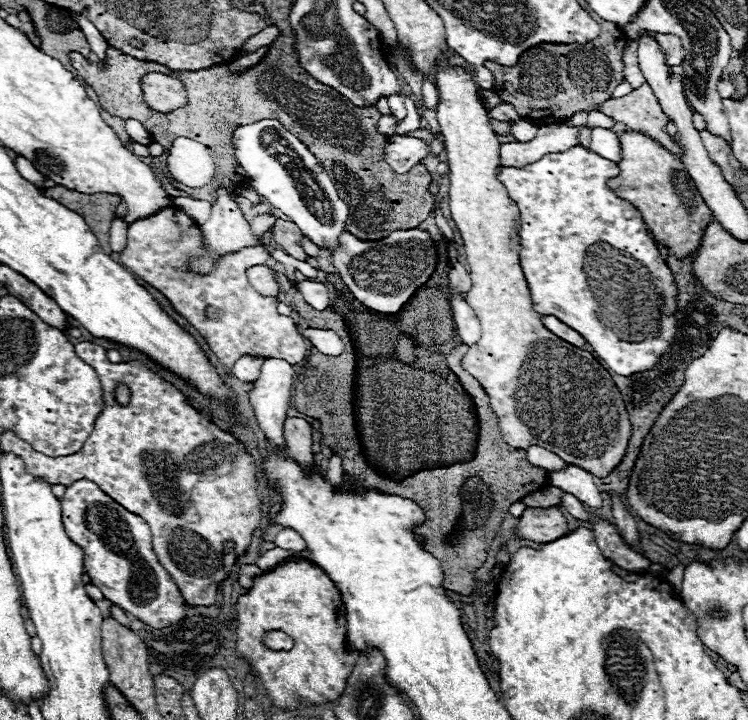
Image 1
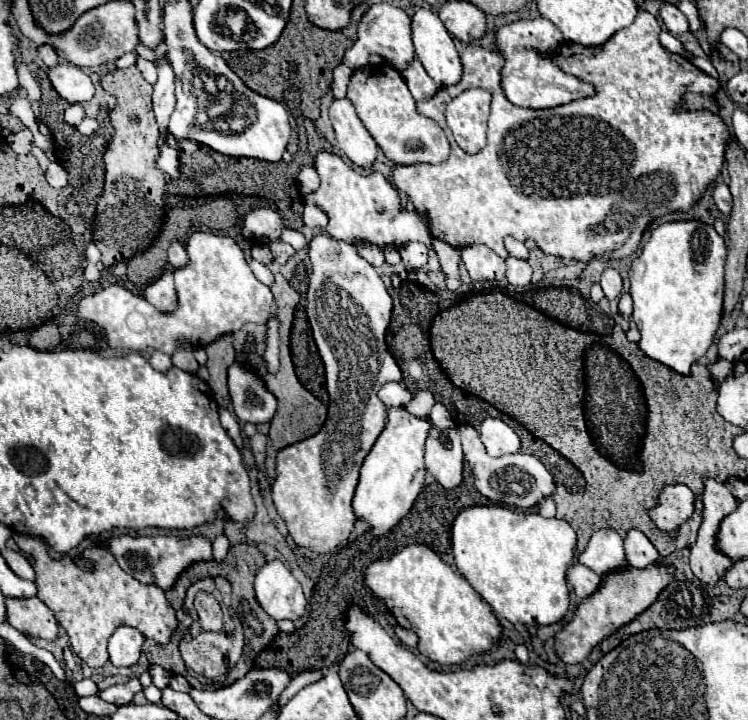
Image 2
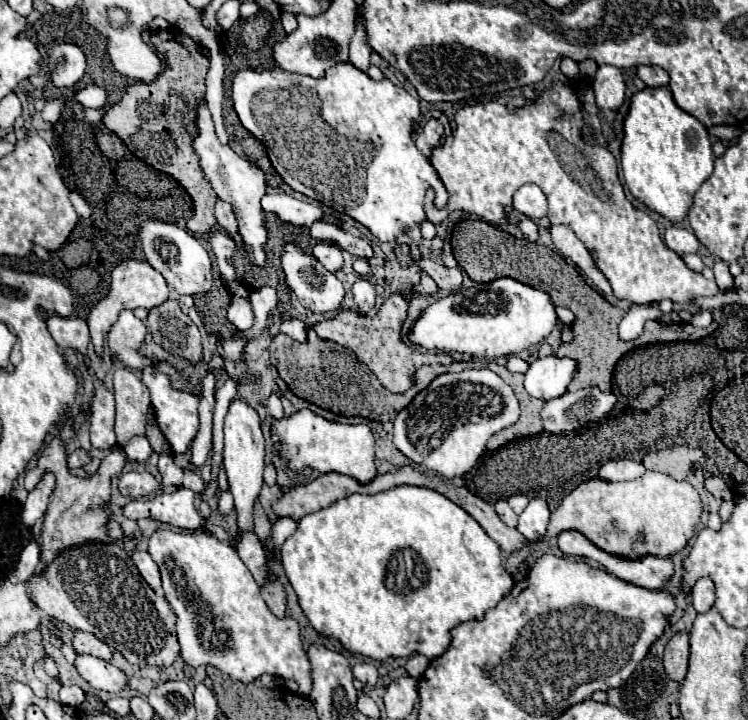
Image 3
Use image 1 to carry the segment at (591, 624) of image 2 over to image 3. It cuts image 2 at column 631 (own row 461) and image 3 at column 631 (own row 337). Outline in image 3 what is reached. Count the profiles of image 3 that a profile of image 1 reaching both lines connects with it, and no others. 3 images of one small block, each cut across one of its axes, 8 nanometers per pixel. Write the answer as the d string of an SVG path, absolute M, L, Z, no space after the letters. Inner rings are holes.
M646 472L644 476L630 480L630 482L606 482L600 478L592 478L592 480L578 484L552 512L546 538L552 538L560 534L562 530L580 530L596 546L612 554L620 554L628 558L656 554L656 556L666 558L666 556L680 552L686 546L686 542L694 536L694 526L700 514L702 514L702 504L700 504L698 492L688 482L676 482L666 474Z

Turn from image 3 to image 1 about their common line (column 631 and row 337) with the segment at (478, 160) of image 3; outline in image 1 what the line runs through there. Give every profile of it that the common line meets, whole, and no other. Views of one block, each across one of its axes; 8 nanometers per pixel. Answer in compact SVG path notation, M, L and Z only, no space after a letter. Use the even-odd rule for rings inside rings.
M166 208L128 226L128 242L120 252L120 262L168 298L172 308L206 340L210 352L222 364L224 374L230 374L232 364L244 354L258 358L282 358L290 364L302 362L306 356L306 342L294 320L278 314L278 300L272 296L260 296L246 276L248 268L268 260L268 252L262 246L242 248L224 256L212 274L192 276L184 272L182 264L194 250L202 250L198 226L182 210Z

